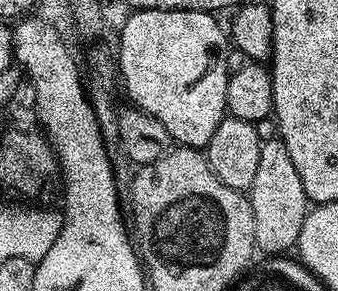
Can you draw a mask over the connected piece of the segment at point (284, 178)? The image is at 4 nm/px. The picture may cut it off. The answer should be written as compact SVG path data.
M278 138L265 139L262 143L262 155L258 157L258 170L250 199L254 210L257 249L261 253L269 252L272 258L291 253L300 243L302 222L310 211L310 201L306 190L302 190L302 178L298 178L298 170L294 170L294 162L290 162L286 146Z

